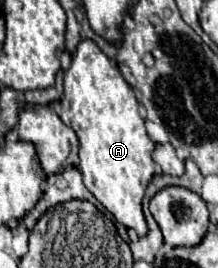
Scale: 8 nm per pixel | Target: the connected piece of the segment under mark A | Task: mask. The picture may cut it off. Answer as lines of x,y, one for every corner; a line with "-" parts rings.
84,39
78,43
70,67
64,71
64,95
62,95
62,111
60,119
70,125
80,139
80,173
84,177
84,185
88,191
116,217
118,223
134,229
138,235
146,235
148,225
142,213
142,197
146,185
154,175
154,141
146,133
146,121
140,111
140,103
134,95
134,89
126,83
116,63
106,57
100,47
92,39

